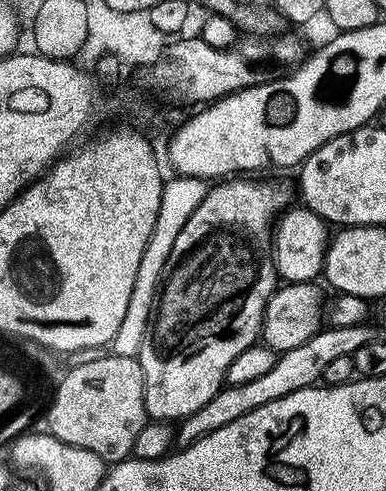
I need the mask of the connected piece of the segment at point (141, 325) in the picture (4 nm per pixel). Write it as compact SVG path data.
M174 176L163 185L160 196L160 212L156 212L156 228L152 228L152 236L148 236L148 248L144 248L144 256L140 256L140 272L136 272L136 284L132 288L132 296L128 300L128 312L124 312L124 320L120 320L120 328L112 343L113 353L129 358L137 358L140 344L150 326L154 300L158 292L158 282L162 279L162 269L170 259L172 244L176 244L176 236L188 224L188 216L200 208L200 200L204 200L208 189L207 179L184 178Z

